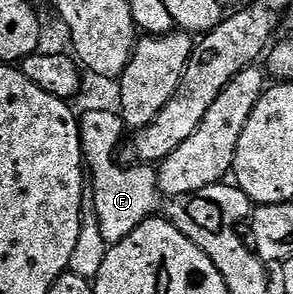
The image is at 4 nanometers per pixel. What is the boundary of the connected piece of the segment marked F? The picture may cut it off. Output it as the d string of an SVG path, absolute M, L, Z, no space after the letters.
M105 110L86 111L79 116L80 140L86 175L94 195L94 208L98 215L98 226L108 245L122 241L138 229L138 225L153 218L162 202L157 168L152 165L131 165L123 167L116 160L116 150L120 147L120 138L126 134L124 120L119 114Z

